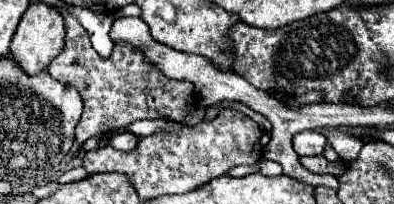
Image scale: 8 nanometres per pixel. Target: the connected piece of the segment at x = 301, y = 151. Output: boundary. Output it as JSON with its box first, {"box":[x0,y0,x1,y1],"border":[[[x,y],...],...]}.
{"box":[291,131,325,155],"border":[[[301,131],[291,139],[291,143],[297,155],[321,155],[325,147],[325,137],[317,131]]]}

